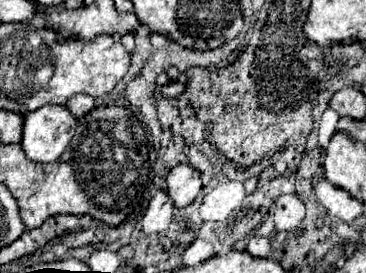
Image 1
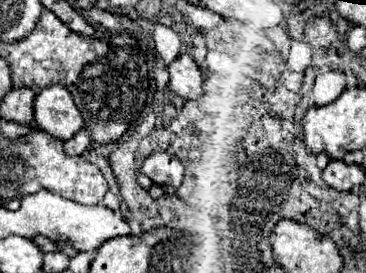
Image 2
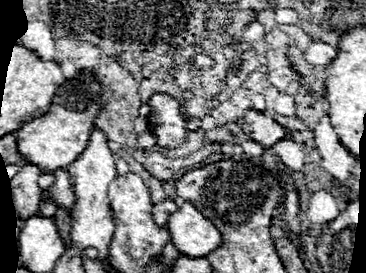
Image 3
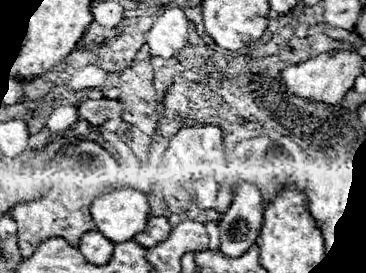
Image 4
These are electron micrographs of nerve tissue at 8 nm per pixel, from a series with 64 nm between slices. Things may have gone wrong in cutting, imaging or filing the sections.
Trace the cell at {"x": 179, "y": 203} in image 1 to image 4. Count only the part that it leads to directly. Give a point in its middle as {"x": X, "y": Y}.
{"x": 94, "y": 112}

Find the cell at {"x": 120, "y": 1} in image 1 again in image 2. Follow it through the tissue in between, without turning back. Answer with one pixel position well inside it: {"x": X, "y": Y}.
{"x": 80, "y": 262}

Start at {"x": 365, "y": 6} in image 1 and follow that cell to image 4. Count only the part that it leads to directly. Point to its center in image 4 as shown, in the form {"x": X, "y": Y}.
{"x": 326, "y": 78}

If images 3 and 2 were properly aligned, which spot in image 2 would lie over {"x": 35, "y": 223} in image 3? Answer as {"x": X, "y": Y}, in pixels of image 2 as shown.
{"x": 28, "y": 268}

